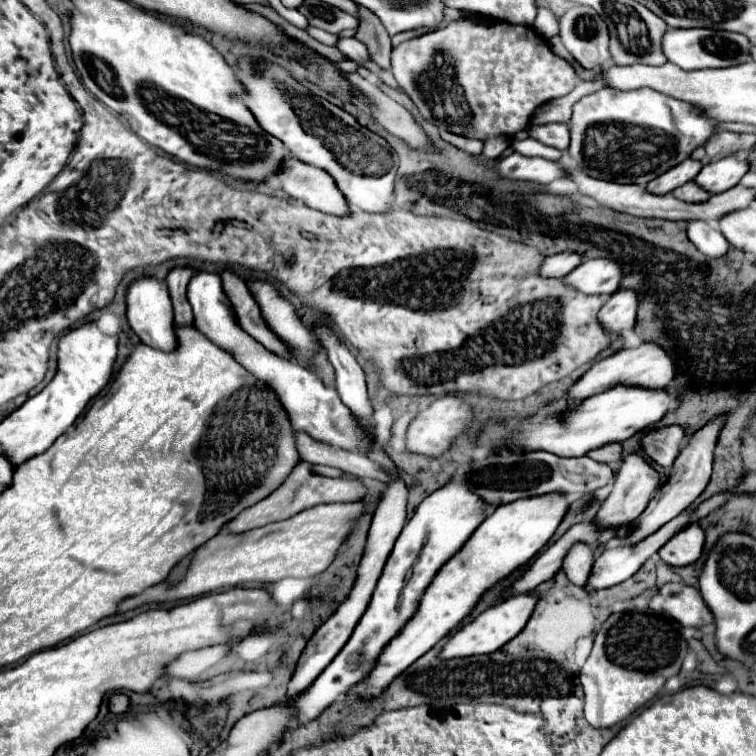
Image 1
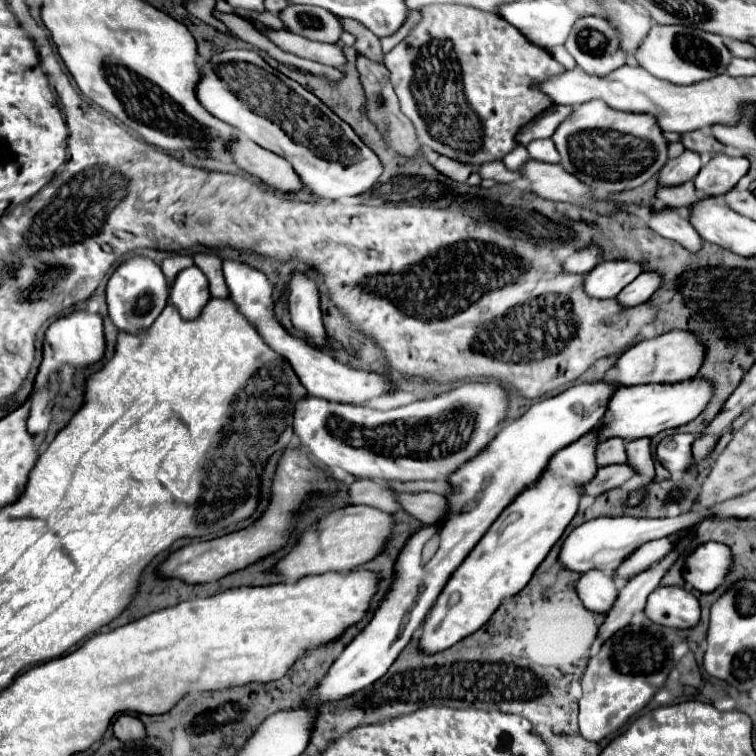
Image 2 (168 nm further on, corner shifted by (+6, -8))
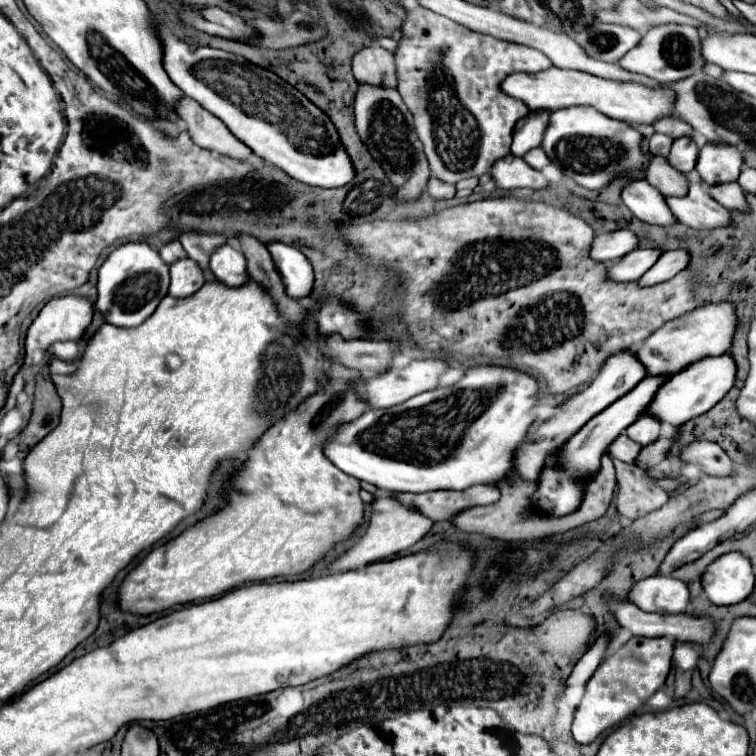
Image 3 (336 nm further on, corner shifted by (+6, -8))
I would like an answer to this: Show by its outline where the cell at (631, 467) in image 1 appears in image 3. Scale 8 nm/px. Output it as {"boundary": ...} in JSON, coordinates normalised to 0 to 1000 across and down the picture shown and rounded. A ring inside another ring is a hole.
{"boundary":[[[854,546],[854,549],[849,549],[841,560],[836,560],[831,567],[828,567],[828,575],[836,581],[836,583],[841,583],[841,586],[847,586],[849,591],[854,591],[854,589],[860,589],[862,583],[868,583],[868,578],[873,578],[873,554],[868,554],[865,549],[860,549],[860,546]]]}

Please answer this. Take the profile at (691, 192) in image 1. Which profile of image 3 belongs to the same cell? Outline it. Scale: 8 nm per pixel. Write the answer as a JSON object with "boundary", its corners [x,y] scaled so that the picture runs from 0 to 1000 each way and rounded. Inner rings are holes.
{"boundary":[[[862,205],[857,210],[857,216],[852,221],[852,234],[878,261],[886,261],[886,258],[902,261],[902,255],[910,253],[907,231],[897,229],[894,224],[889,224],[889,218],[884,218],[884,213],[878,208],[870,208],[870,205]]]}

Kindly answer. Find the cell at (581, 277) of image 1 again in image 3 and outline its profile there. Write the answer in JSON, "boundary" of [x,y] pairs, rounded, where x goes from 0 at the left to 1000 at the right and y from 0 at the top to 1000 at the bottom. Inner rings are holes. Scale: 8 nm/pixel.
{"boundary":[[[839,329],[823,345],[804,353],[804,364],[815,372],[844,372],[876,337],[873,329]]]}

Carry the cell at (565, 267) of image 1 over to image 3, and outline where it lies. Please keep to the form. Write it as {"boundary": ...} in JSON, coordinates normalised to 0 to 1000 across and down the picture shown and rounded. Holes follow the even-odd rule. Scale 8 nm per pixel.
{"boundary":[[[817,303],[810,308],[794,308],[783,324],[783,340],[791,345],[820,345],[833,332],[844,329],[847,316],[833,303]]]}

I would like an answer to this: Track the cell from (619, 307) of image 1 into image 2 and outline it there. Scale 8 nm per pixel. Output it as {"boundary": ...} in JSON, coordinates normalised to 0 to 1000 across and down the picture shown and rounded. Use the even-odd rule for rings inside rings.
{"boundary":[[[847,361],[833,377],[828,377],[828,382],[823,388],[817,388],[815,398],[823,406],[841,406],[857,398],[857,393],[862,393],[862,388],[868,385],[868,377],[873,377],[870,366],[862,366],[860,361]]]}

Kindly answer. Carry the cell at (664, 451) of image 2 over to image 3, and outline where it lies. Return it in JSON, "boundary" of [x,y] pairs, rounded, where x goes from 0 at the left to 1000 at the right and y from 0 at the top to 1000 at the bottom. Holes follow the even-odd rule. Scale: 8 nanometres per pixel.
{"boundary":[[[923,583],[910,589],[902,599],[902,607],[923,615],[931,626],[942,631],[968,631],[968,626],[974,623],[968,607],[947,586],[937,583]]]}

